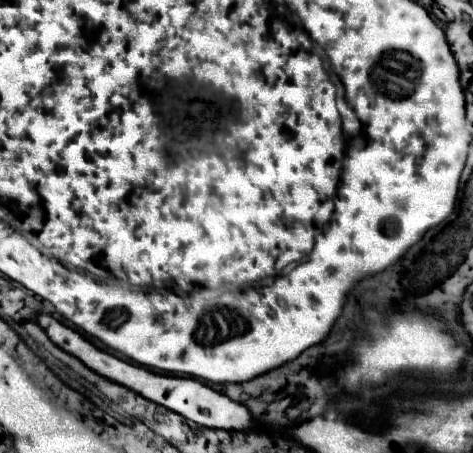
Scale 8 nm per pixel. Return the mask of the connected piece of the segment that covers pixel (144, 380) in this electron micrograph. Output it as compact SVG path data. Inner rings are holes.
M39 314L39 326L47 332L47 336L59 346L63 348L65 352L77 356L85 366L89 366L91 370L95 370L97 374L101 376L107 376L109 380L117 382L117 384L123 384L125 388L145 396L147 400L151 402L157 402L157 404L163 404L165 408L201 424L201 426L209 426L209 428L225 428L225 430L249 430L253 426L253 420L251 420L251 414L247 408L243 408L241 404L229 400L225 394L219 394L215 390L211 390L209 386L201 384L199 380L195 378L181 378L181 376L169 376L169 374L157 374L157 372L151 372L143 366L137 366L137 364L129 364L125 360L119 360L99 348L95 348L91 342L87 342L79 332L59 324L55 318L47 316L47 314Z

